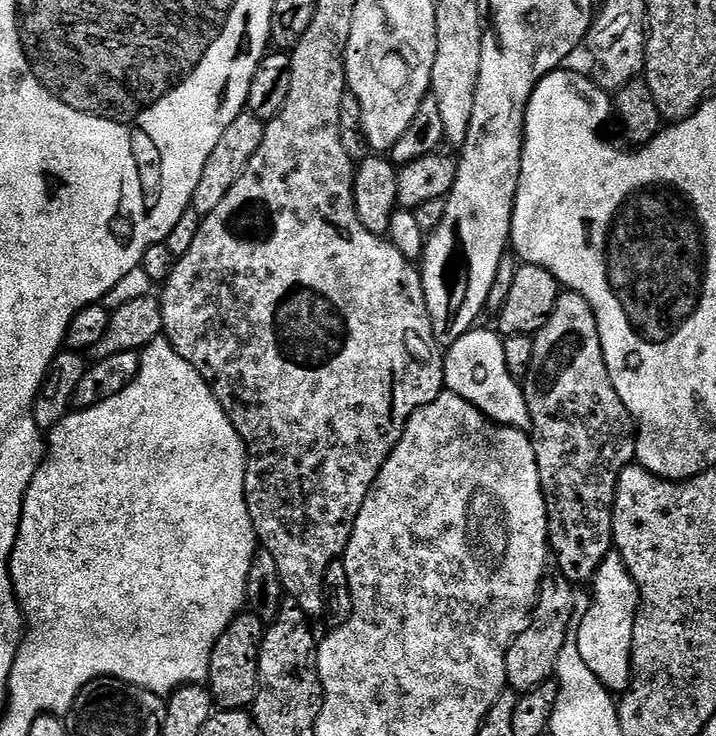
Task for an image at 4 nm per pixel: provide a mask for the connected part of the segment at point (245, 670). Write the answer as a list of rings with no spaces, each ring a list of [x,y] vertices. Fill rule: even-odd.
[[[241,614],[230,622],[227,630],[218,638],[210,654],[206,687],[221,709],[244,710],[256,699],[256,690],[260,687],[260,642],[265,627],[265,621],[259,616]]]

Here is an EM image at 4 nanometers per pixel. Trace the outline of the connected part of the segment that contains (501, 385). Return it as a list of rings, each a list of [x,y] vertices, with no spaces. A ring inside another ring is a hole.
[[[473,330],[447,345],[444,356],[444,386],[447,391],[470,402],[497,424],[507,424],[510,428],[523,429],[529,423],[524,402],[524,389],[508,369],[505,341],[495,331],[492,332]]]

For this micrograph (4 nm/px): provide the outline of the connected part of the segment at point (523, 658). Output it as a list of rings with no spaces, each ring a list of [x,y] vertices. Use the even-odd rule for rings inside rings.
[[[563,578],[555,579],[541,580],[540,592],[536,595],[536,606],[532,609],[528,624],[512,639],[512,644],[508,647],[506,654],[507,687],[517,694],[539,688],[541,684],[549,683],[553,679],[558,654],[570,634],[574,617],[577,615],[577,589]]]

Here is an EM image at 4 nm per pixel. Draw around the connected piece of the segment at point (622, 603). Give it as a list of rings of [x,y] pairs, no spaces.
[[[615,559],[604,561],[594,577],[596,584],[596,604],[592,604],[579,617],[574,628],[578,654],[582,654],[582,662],[590,666],[590,670],[609,690],[623,690],[632,679],[632,635],[634,634],[634,617],[637,605],[634,596],[620,585],[616,577]]]

